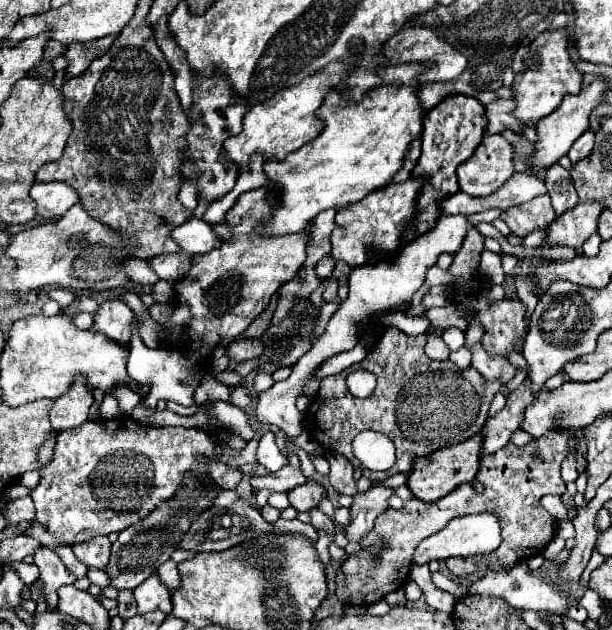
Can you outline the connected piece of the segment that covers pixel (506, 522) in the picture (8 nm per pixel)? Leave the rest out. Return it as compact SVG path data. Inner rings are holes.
M551 430L549 434L543 434L541 438L525 444L515 446L509 442L509 446L503 446L495 454L483 456L479 462L479 472L469 484L457 486L453 494L447 494L445 498L425 504L417 498L411 498L403 504L401 510L385 510L385 514L379 514L375 520L375 528L361 538L361 552L347 556L341 568L337 570L337 598L343 604L353 606L369 606L381 598L385 598L389 592L401 588L407 580L409 562L413 556L413 550L417 548L417 542L435 534L437 530L445 528L451 518L465 516L465 514L479 514L479 512L491 512L501 522L501 546L487 554L479 556L479 562L465 562L465 558L449 558L447 568L455 576L467 576L477 570L487 568L513 568L517 562L527 560L531 556L537 556L545 550L545 546L555 538L557 532L557 520L541 506L541 498L547 494L561 496L565 494L565 482L561 478L561 462L569 454L569 440L579 438L577 432L569 430ZM375 540L385 540L387 546L371 554L367 552L367 546Z

